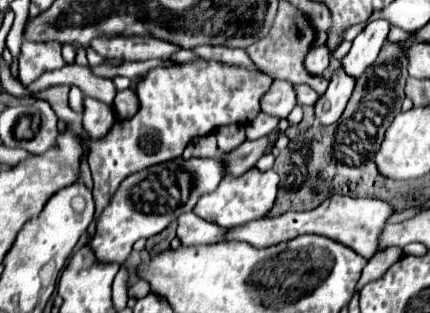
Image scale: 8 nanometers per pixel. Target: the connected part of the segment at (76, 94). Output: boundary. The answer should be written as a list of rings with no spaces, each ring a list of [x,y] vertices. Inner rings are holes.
[[[78,86],[70,88],[70,108],[74,112],[78,112],[78,114],[84,112],[84,94],[82,94],[82,90]]]

